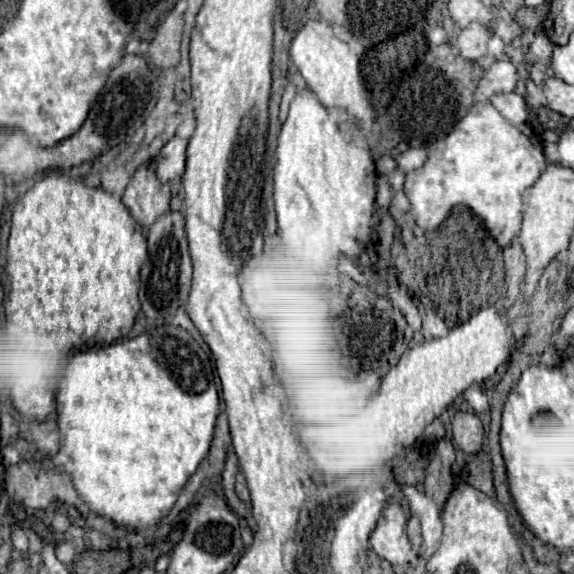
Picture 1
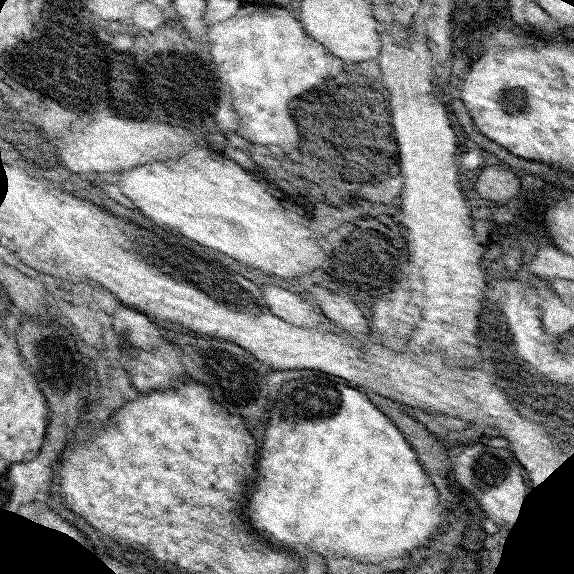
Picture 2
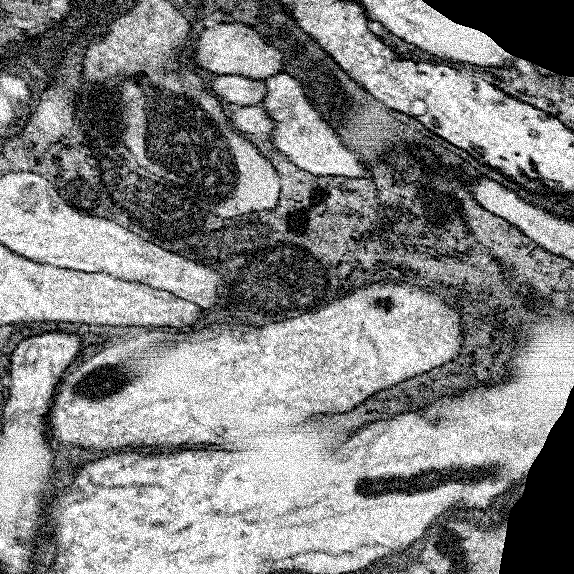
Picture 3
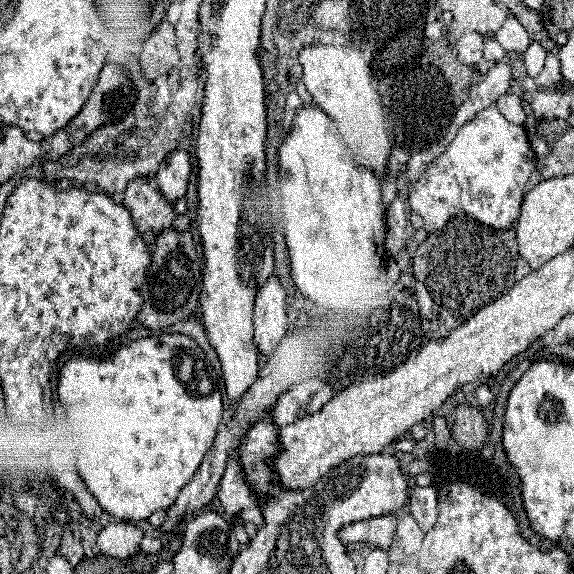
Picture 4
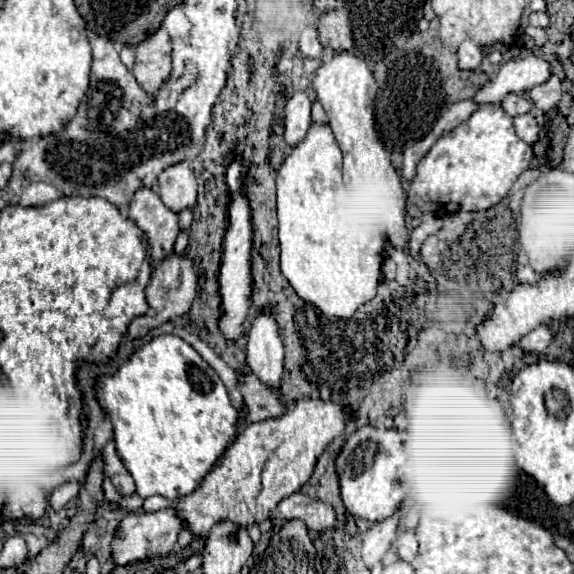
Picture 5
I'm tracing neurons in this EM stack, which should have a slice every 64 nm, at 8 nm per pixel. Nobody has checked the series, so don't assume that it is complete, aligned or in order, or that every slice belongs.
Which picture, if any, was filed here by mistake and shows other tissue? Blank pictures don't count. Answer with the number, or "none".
3

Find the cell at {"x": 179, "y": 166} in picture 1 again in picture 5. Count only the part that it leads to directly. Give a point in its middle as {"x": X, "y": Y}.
{"x": 179, "y": 188}

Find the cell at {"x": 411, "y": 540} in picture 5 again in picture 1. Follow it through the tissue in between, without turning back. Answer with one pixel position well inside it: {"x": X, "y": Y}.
{"x": 415, "y": 521}

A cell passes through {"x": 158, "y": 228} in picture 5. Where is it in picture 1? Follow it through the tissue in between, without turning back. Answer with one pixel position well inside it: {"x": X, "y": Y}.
{"x": 147, "y": 199}

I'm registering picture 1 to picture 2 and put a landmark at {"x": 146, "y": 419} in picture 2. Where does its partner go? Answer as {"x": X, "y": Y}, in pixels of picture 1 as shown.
{"x": 105, "y": 222}

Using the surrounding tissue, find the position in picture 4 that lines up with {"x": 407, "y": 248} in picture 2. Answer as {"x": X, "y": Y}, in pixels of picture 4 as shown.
{"x": 387, "y": 367}

